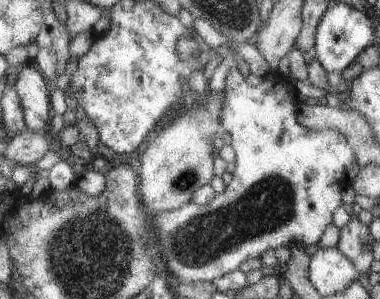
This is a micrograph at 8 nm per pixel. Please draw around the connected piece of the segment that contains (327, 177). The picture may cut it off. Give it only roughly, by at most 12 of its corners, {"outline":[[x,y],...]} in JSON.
{"outline":[[225,76],[232,181],[153,216],[161,261],[213,281],[317,246],[357,163],[291,80]]}

